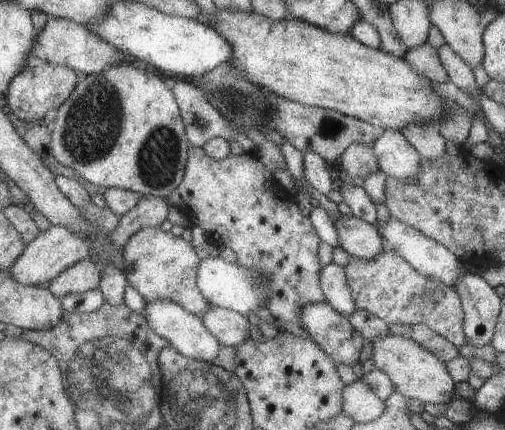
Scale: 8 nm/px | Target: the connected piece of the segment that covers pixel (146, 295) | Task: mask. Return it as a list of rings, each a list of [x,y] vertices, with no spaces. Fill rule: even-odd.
[[[144,227],[135,231],[121,248],[123,275],[144,301],[155,298],[168,299],[181,306],[186,312],[198,315],[207,310],[209,302],[198,290],[195,274],[200,260],[196,257],[190,242],[175,237],[160,227]]]

